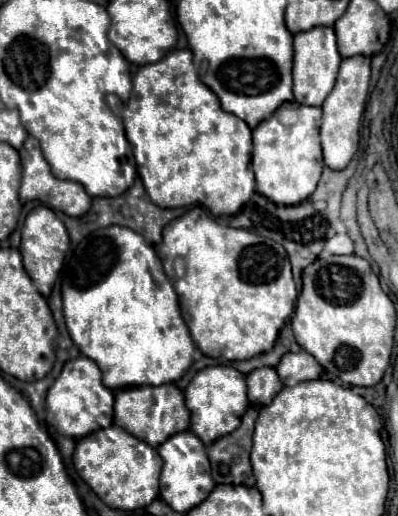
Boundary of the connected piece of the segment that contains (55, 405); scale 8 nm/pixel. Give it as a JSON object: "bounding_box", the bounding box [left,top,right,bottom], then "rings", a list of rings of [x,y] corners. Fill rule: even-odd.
{"bounding_box":[47,357,113,439],"rings":[[[77,357],[63,365],[61,375],[47,393],[47,421],[53,421],[57,433],[73,439],[81,439],[113,423],[113,391],[103,385],[97,363],[89,357]]]}

